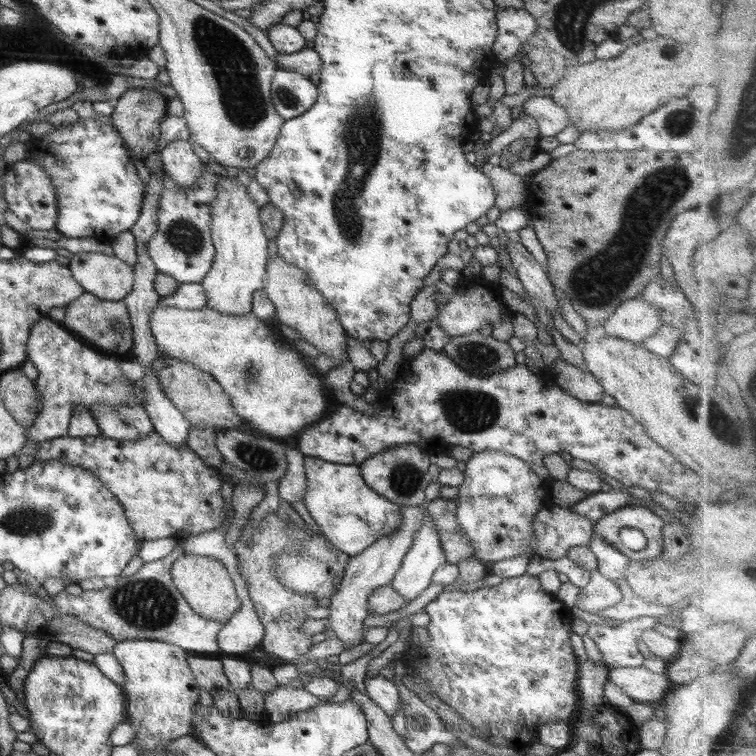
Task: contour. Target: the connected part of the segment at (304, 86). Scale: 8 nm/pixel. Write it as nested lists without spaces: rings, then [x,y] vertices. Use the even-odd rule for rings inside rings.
[[[276,69],[271,82],[272,104],[285,120],[300,117],[317,101],[318,89],[308,77]]]

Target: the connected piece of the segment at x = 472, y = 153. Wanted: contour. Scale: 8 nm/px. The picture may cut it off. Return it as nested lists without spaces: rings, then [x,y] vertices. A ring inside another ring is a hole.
[[[521,112],[519,117],[516,113],[513,124],[511,125],[511,128],[508,128],[508,131],[502,132],[489,142],[482,142],[482,154],[477,154],[476,150],[470,149],[470,151],[466,151],[465,156],[468,162],[474,163],[476,162],[478,155],[486,156],[486,158],[489,158],[492,154],[501,155],[501,149],[511,145],[512,142],[533,138],[538,135],[536,120],[534,120],[530,114],[526,114],[526,112]]]

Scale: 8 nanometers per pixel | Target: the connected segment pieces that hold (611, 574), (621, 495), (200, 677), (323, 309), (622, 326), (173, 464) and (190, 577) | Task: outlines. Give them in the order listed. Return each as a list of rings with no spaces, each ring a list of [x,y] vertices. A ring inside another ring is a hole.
[[[595,531],[588,548],[595,554],[598,563],[598,570],[618,585],[618,580],[624,579],[624,572],[628,566],[630,559],[626,554],[622,554],[615,547],[612,547],[602,538],[597,538]]]
[[[610,490],[610,492],[592,493],[585,500],[578,502],[571,510],[572,513],[592,520],[592,524],[600,517],[615,512],[624,506],[629,506],[633,500],[629,490]]]
[[[189,654],[188,666],[191,668],[196,682],[200,687],[211,693],[214,690],[231,690],[231,684],[226,677],[220,656]]]
[[[280,254],[269,256],[266,270],[266,278],[263,285],[264,292],[273,302],[276,317],[280,324],[290,326],[300,334],[303,341],[314,344],[320,354],[334,358],[334,367],[340,366],[344,360],[348,359],[346,346],[348,346],[348,335],[342,328],[342,324],[336,314],[336,310],[326,304],[324,296],[310,286],[310,280],[306,273],[302,273],[298,268],[288,265]]]
[[[638,296],[622,302],[602,325],[605,336],[640,345],[646,338],[654,336],[663,322],[660,319],[660,311],[644,297]]]
[[[156,431],[138,439],[126,440],[116,440],[102,435],[49,439],[38,443],[35,456],[35,462],[48,462],[48,460],[62,460],[61,464],[84,468],[96,476],[96,479],[118,500],[134,535],[141,542],[173,538],[177,534],[181,535],[182,532],[190,537],[228,529],[230,521],[227,519],[232,520],[235,514],[231,503],[227,504],[221,494],[223,483],[220,482],[220,472],[208,467],[188,445],[178,447],[174,443],[168,443]]]
[[[182,554],[172,564],[170,574],[173,583],[181,592],[181,596],[186,603],[205,620],[220,622],[226,624],[232,616],[239,612],[242,607],[241,601],[236,595],[234,582],[230,579],[230,574],[224,567],[224,564],[216,558],[198,556],[198,554]]]

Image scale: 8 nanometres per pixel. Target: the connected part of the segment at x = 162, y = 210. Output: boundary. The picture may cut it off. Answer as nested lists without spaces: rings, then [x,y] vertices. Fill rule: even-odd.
[[[204,164],[204,173],[190,187],[180,187],[170,175],[162,173],[162,191],[158,199],[158,229],[146,241],[146,254],[158,272],[174,277],[179,283],[201,283],[212,269],[215,246],[210,234],[212,200],[216,198],[218,175]]]

